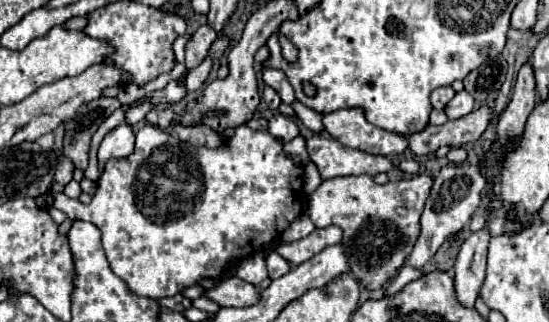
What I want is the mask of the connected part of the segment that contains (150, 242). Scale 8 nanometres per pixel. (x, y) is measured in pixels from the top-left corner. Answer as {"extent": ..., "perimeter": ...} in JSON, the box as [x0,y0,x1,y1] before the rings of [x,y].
{"extent":[52,125,303,299],"perimeter":[[[145,125],[139,129],[139,137],[137,137],[137,145],[135,151],[129,157],[123,159],[113,159],[105,165],[105,171],[99,177],[97,183],[97,191],[93,195],[93,201],[88,205],[82,204],[79,200],[67,197],[63,192],[53,193],[54,201],[52,207],[64,212],[69,219],[83,219],[83,221],[91,221],[95,223],[101,233],[103,233],[103,249],[105,255],[109,259],[109,265],[113,269],[113,273],[123,279],[129,289],[137,295],[143,297],[153,297],[153,299],[161,299],[161,297],[171,297],[177,295],[179,291],[183,291],[185,287],[191,287],[195,283],[199,283],[201,279],[217,279],[223,269],[227,267],[229,261],[241,261],[243,257],[249,257],[249,253],[257,253],[261,251],[263,245],[271,243],[273,239],[277,239],[295,217],[299,217],[303,213],[303,169],[301,165],[295,163],[293,157],[289,157],[283,151],[283,141],[273,137],[269,131],[255,131],[251,127],[239,127],[233,137],[225,139],[221,147],[217,149],[207,149],[207,147],[193,147],[193,145],[185,145],[179,137],[167,133],[161,127],[155,125]]]}

